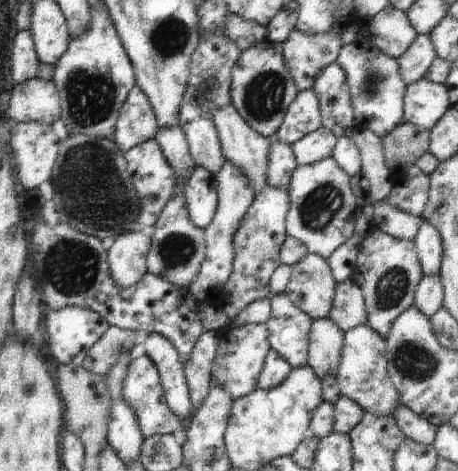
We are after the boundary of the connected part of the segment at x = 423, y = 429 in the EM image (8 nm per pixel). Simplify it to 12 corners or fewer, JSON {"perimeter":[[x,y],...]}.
{"perimeter":[[398,407],[395,420],[405,437],[433,445],[437,426]]}

